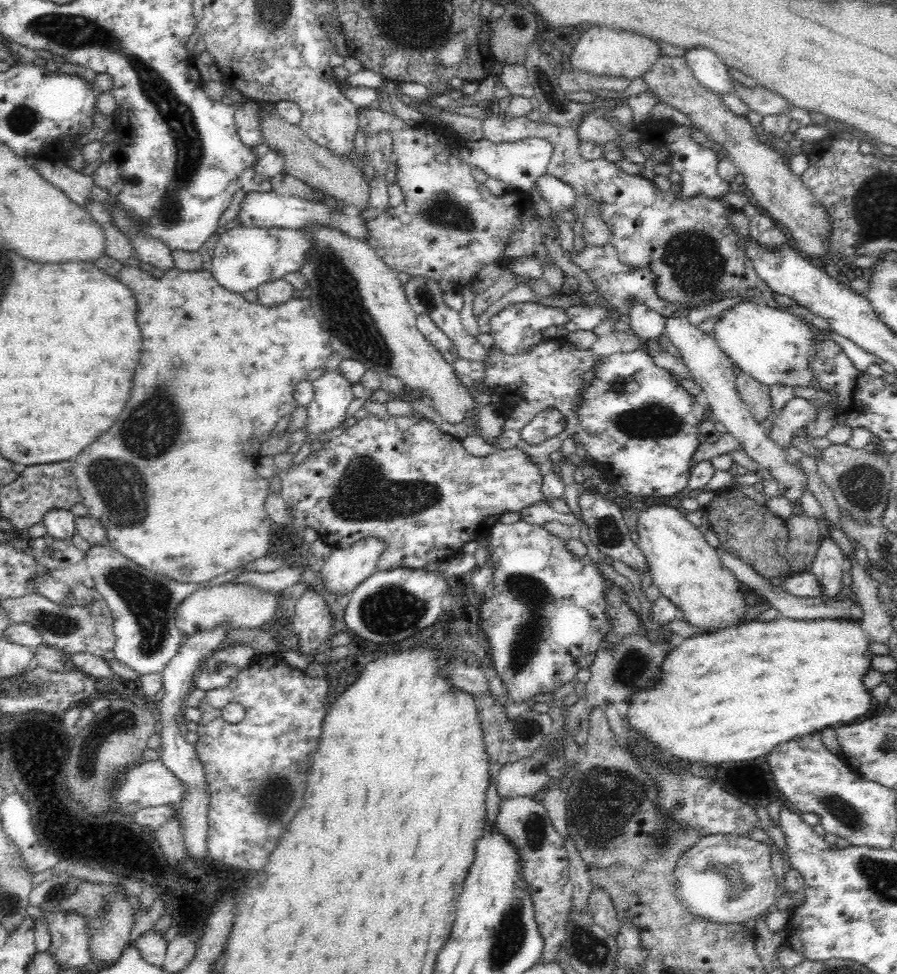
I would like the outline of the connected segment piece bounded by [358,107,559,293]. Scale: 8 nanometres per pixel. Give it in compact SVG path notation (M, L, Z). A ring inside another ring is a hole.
M384 107L378 110L360 109L358 118L365 138L382 129L390 131L392 135L392 150L398 166L395 182L402 190L403 203L396 208L389 207L384 214L366 221L366 227L370 231L369 242L390 268L406 272L410 276L426 275L429 280L439 284L441 291L445 293L458 286L472 284L474 275L488 264L505 266L522 256L537 256L541 260L541 266L550 262L542 237L550 235L556 240L559 231L550 228L539 217L532 207L529 193L508 190L501 196L494 196L484 183L478 183L472 177L472 169L460 162L457 155L457 150L466 142L460 135L453 136L452 129L444 124L437 124L432 119L410 126ZM444 150L450 151L450 157L446 163L440 163L435 156Z

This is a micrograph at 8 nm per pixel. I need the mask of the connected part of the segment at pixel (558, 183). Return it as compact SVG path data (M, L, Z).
M542 173L535 182L536 190L546 200L553 212L574 212L575 191L570 184L554 177L550 173Z

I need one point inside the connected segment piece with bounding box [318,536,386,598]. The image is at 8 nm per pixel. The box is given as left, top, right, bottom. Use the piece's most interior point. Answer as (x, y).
(345, 568)

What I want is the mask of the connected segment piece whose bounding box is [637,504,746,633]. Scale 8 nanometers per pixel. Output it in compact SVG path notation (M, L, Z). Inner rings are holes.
M651 504L638 512L637 532L638 548L648 559L648 570L652 583L658 587L662 595L670 599L683 613L684 620L704 632L714 632L729 626L744 623L740 619L746 611L743 596L741 596L740 583L730 569L718 557L718 551L708 545L702 532L688 522L686 513L666 504Z

